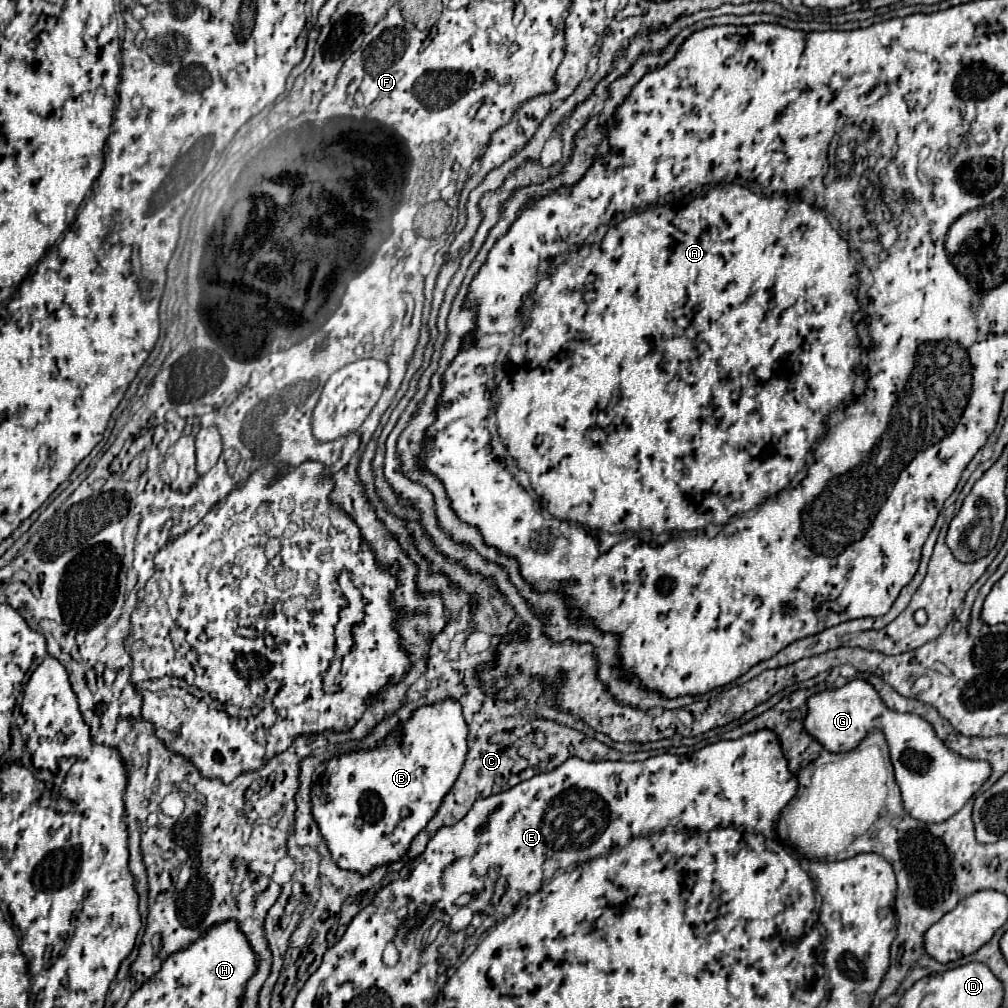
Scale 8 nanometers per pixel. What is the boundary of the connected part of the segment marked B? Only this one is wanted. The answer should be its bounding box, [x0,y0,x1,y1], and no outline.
[311,699,467,875]

